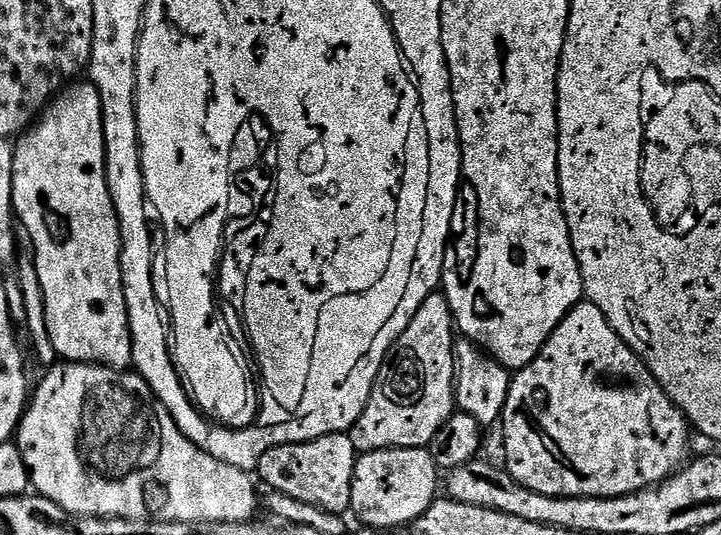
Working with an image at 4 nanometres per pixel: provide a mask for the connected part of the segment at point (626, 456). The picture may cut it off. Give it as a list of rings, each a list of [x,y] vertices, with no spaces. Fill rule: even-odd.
[[[581,302],[571,308],[562,323],[550,334],[540,353],[511,377],[508,401],[502,417],[503,424],[504,456],[508,459],[508,475],[522,486],[547,496],[629,496],[632,492],[642,492],[645,488],[655,488],[657,484],[663,484],[668,477],[675,476],[689,459],[688,419],[665,394],[663,386],[652,376],[652,371],[644,365],[644,361],[624,345],[620,335],[612,329],[610,322],[602,314],[602,310],[598,310],[598,306],[591,302]]]

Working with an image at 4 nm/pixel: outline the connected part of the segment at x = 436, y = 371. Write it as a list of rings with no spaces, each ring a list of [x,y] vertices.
[[[437,290],[400,335],[400,356],[396,364],[385,361],[392,372],[380,372],[376,379],[380,388],[373,386],[376,400],[369,402],[376,412],[360,416],[350,429],[357,453],[377,452],[387,448],[428,448],[438,430],[452,417],[448,404],[456,408],[456,349],[448,352],[448,332],[454,328],[452,311],[443,291]]]

